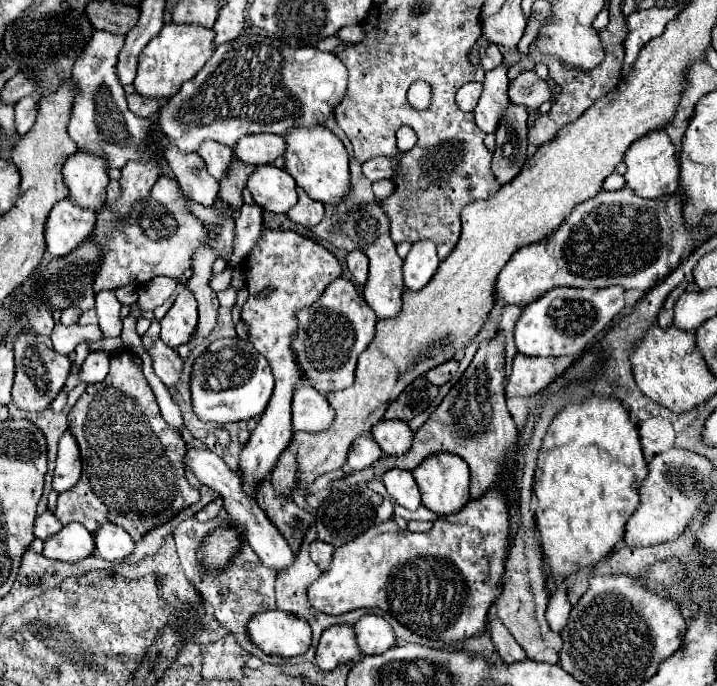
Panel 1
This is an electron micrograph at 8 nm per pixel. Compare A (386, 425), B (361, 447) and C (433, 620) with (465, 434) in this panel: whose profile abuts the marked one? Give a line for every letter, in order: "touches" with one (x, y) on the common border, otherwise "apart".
A: touches (404, 452)
B: touches (365, 468)
C: touches (500, 472)

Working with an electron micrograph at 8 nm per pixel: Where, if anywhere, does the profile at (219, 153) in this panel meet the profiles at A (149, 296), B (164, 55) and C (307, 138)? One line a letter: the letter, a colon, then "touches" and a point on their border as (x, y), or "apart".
A: apart
B: apart
C: apart

